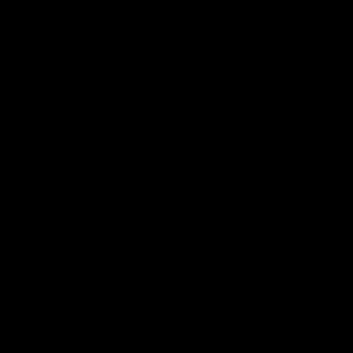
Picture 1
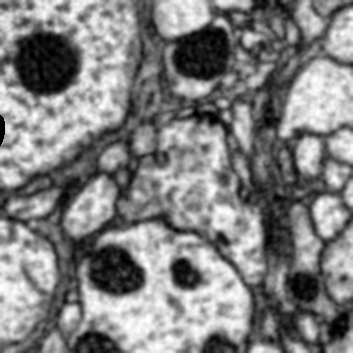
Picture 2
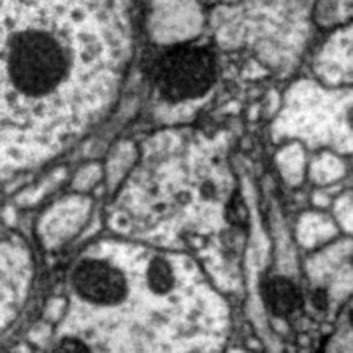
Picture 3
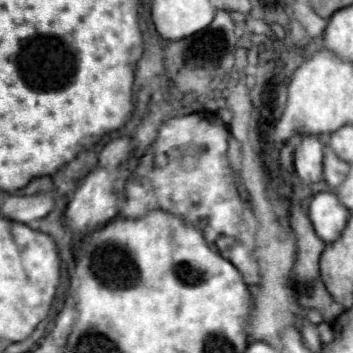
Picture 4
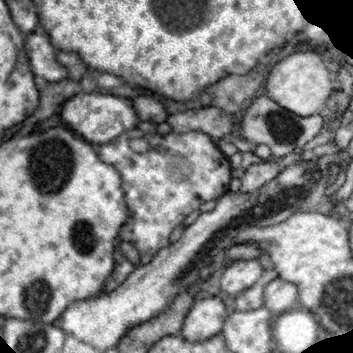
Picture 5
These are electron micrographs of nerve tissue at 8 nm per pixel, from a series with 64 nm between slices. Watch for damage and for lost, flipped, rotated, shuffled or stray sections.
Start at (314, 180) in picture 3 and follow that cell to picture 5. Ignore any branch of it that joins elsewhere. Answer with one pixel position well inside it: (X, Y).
(279, 297)

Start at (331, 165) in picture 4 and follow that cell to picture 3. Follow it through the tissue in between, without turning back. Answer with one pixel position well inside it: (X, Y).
(320, 198)

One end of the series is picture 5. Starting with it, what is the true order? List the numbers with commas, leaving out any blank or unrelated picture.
5, 4, 2, 3

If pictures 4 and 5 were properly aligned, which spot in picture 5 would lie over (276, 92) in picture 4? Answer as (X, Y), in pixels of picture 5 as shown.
(281, 209)

